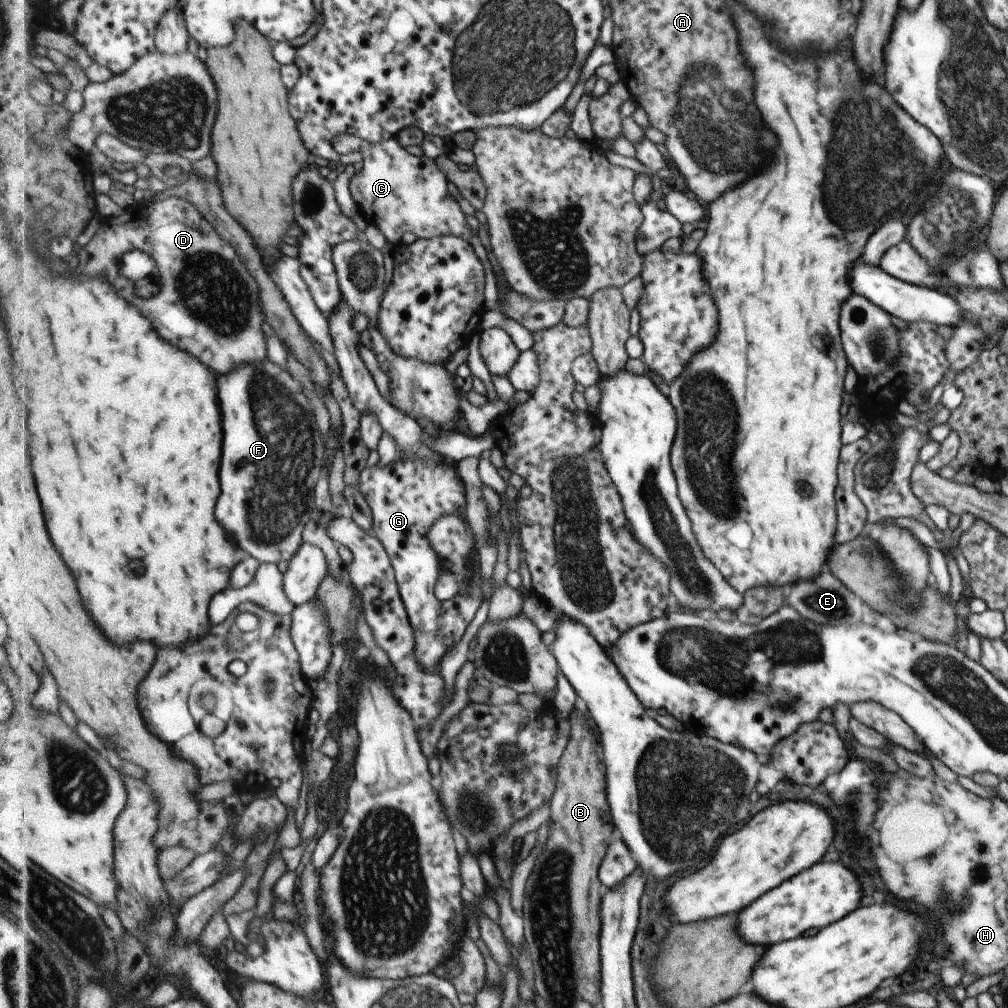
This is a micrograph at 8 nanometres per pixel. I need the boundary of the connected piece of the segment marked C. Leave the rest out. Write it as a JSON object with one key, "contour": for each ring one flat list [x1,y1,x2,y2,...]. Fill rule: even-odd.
{"contour":[[395,137,377,144,364,140,362,146,363,167,351,177,348,189,356,206,371,214,388,242,401,243,405,232,413,233,418,239,457,236,469,242,473,237,471,228,461,206,447,191,449,180,435,160,411,155]]}

